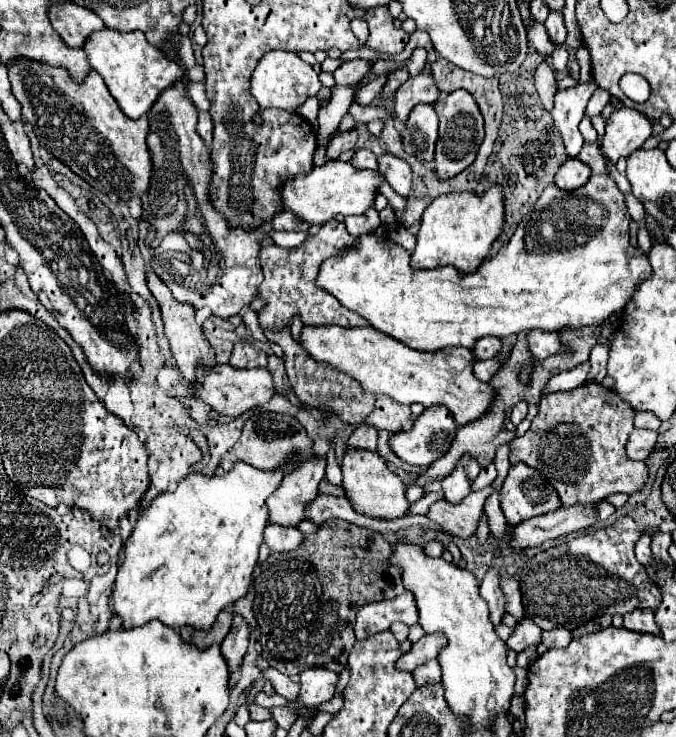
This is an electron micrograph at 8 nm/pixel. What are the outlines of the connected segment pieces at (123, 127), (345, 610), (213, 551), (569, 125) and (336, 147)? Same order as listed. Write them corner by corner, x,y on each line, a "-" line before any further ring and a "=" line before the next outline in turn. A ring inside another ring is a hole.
15,61
9,65
15,97
21,99
21,115
33,125
39,143
65,163
93,189
117,195
123,203
149,191
153,159
147,147
149,117
137,121
125,117
99,73
91,71
85,85
73,83
67,69
41,65
37,61
=
329,519
319,527
319,531
305,535
305,541
299,549
271,555
265,563
261,563
255,575
253,613
261,629
259,643
263,645
263,659
273,669
289,677
299,675
307,667
325,667
341,673
347,663
347,655
355,643
353,617
357,615
357,611
367,603
393,599
405,591
401,583
401,569
397,565
391,565
389,561
391,553
393,549
381,533
357,527
347,521
=
239,461
229,473
221,477
191,473
179,481
175,491
165,491
155,497
149,503
147,513
137,519
131,537
125,541
125,561
119,567
111,595
115,613
123,619
123,627
129,629
143,625
149,619
159,619
163,625
173,629
183,625
209,629
223,609
239,601
249,589
251,573
263,543
263,529
269,521
265,501
279,487
287,471
289,465
263,471
=
587,81
587,83
579,83
577,87
561,89
555,95
555,107
551,109
551,117
555,121
557,131
563,137
565,151
569,157
577,157
577,153
581,151
583,137
577,127
583,119
587,101
591,99
595,89
597,89
595,81
=
345,131
339,133
331,139
331,143
327,145
327,161
335,161
343,151
353,149
357,143
357,133
355,131

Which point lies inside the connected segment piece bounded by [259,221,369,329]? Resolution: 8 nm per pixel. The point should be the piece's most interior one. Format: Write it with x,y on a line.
288,286

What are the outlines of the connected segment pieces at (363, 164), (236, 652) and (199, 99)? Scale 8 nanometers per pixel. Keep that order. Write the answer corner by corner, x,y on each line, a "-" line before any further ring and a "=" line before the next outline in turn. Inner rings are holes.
367,148
359,149
355,153
355,157
351,159
351,163
357,167
357,169
377,169
377,163
375,163
375,155
=
233,613
231,631
227,633
225,641
221,643
221,653
231,671
235,671
241,665
243,655
247,651
247,641
249,641
249,625
241,615
=
189,83
187,87
191,101
197,105
197,111
207,111
209,109
209,99
205,95
205,89
201,83

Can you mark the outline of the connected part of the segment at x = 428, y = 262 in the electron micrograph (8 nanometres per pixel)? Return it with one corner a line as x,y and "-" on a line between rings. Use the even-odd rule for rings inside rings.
495,185
483,195
451,193
433,199
421,217
417,245
411,255
413,269
435,269
443,265
457,267
459,273
473,273
489,255
491,243
503,229
503,187

